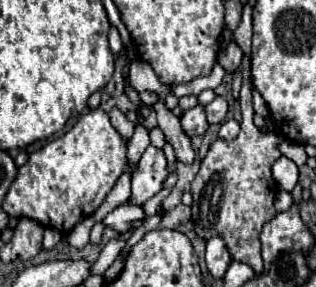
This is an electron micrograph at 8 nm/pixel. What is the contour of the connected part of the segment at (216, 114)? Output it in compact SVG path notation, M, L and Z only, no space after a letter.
M216 97L212 103L208 103L208 105L204 107L204 111L206 111L208 123L222 123L222 121L226 119L228 105L226 105L226 101L224 101L222 97Z

